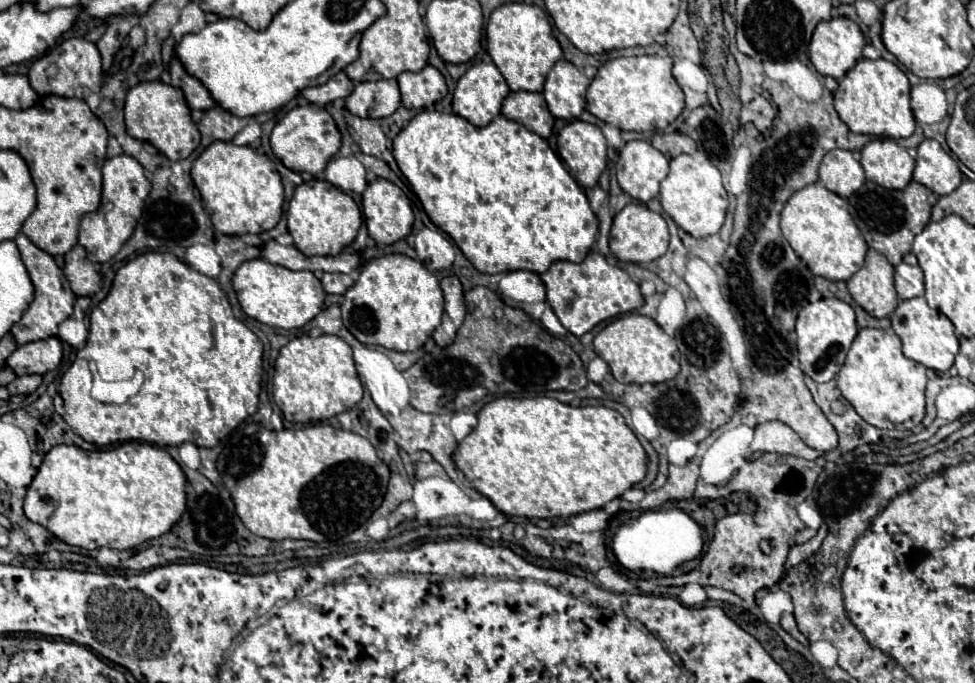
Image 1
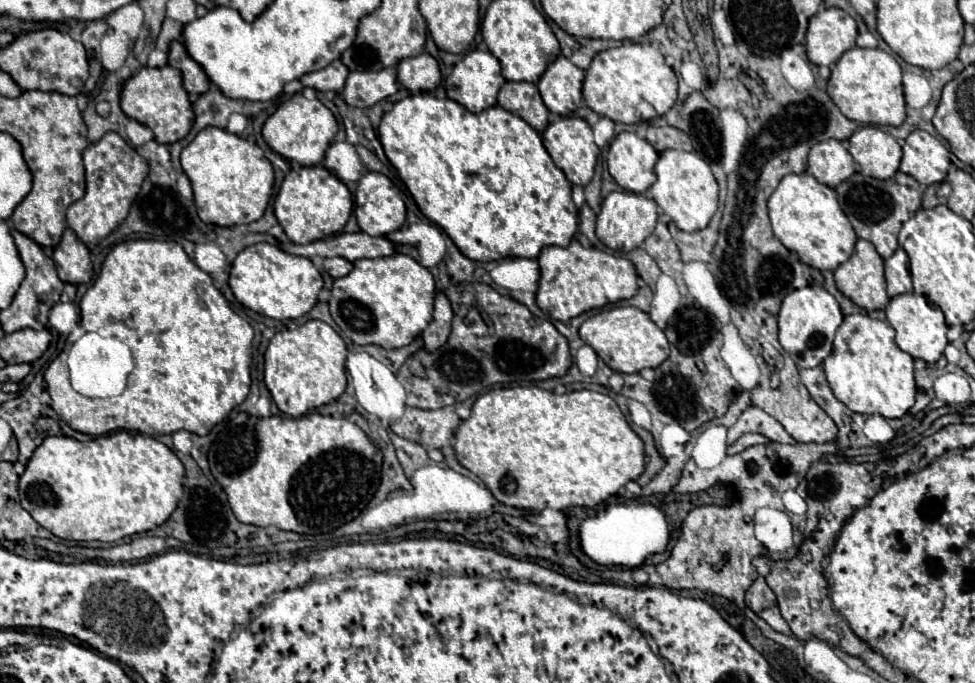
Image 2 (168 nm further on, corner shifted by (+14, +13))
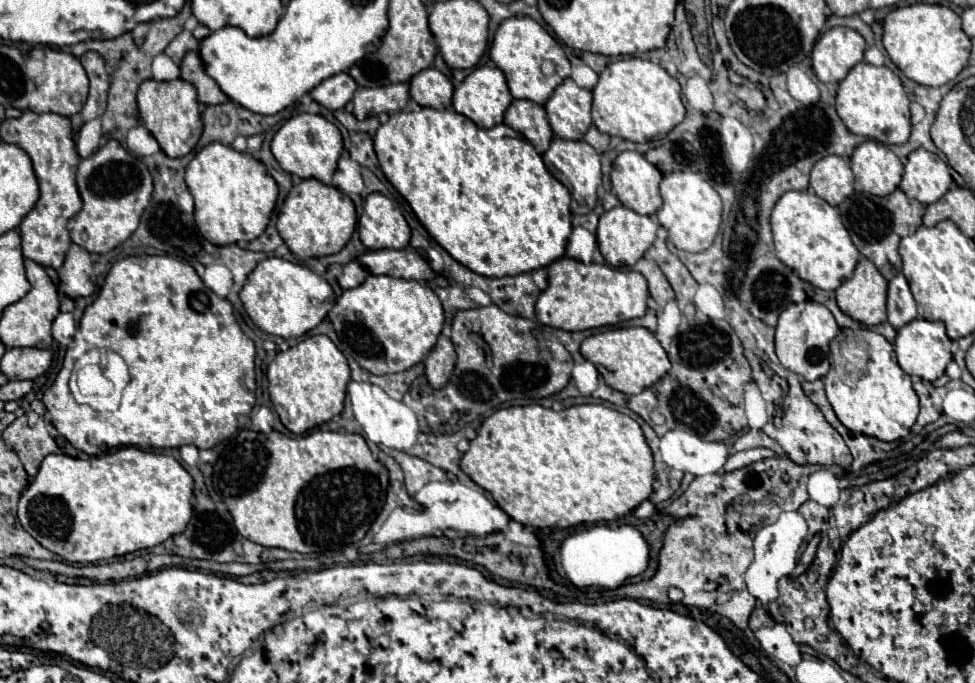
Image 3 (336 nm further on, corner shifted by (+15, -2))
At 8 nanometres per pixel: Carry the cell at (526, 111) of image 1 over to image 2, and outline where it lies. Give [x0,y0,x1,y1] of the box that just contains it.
[497,82,549,132]

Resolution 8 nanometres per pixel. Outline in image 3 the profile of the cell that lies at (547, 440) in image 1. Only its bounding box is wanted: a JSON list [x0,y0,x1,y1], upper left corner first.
[460,405,656,529]

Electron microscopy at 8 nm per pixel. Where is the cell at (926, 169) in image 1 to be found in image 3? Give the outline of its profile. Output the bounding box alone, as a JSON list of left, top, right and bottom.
[900,149,952,205]

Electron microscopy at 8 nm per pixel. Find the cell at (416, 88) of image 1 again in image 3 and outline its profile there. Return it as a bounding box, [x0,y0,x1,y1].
[410,67,454,109]

